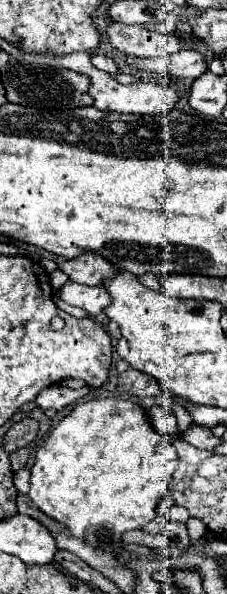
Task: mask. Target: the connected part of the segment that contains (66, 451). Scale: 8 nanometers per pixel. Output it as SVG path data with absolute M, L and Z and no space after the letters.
M121 397L93 399L77 405L69 415L65 415L37 451L27 497L45 515L65 525L73 537L81 537L95 549L121 557L123 533L143 529L143 525L157 517L157 505L167 495L177 461L175 449L165 443L165 437L159 435L155 427L151 427L143 407Z

